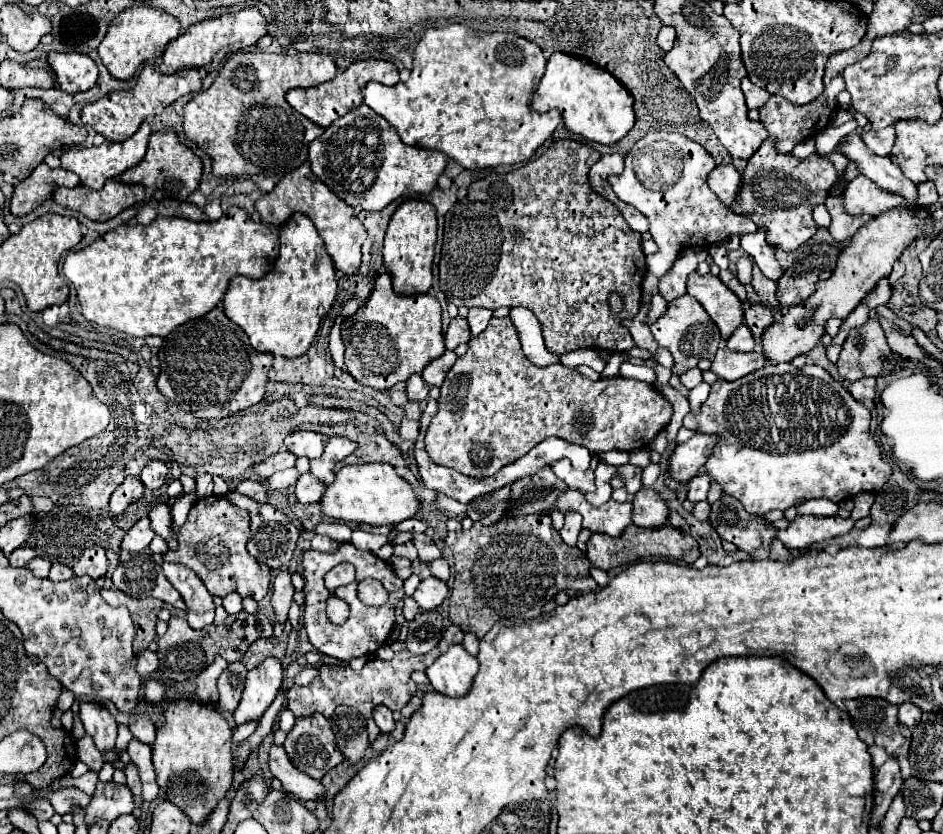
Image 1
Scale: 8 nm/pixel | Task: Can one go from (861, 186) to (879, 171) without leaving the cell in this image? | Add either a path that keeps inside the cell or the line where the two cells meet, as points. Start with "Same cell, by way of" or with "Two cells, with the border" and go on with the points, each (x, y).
Two cells, with the border (861, 174), (871, 179), (871, 181), (874, 181), (883, 191), (890, 192), (890, 194), (893, 195), (903, 196), (904, 205)

